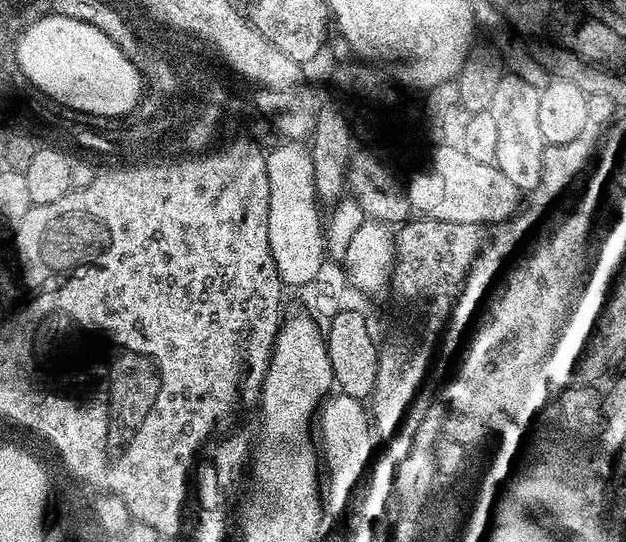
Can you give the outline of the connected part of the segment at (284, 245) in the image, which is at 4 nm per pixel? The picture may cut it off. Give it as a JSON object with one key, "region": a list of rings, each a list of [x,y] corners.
{"region":[[[279,143],[275,150],[270,150],[267,153],[267,171],[269,181],[269,248],[266,251],[266,258],[270,261],[270,267],[275,275],[276,282],[282,283],[283,281],[287,285],[291,285],[294,281],[296,283],[304,283],[313,276],[314,272],[317,271],[320,262],[325,257],[325,240],[324,240],[324,226],[321,224],[321,215],[319,219],[320,206],[317,204],[317,198],[315,195],[315,180],[313,179],[313,163],[311,162],[311,154],[302,144],[299,143]]]}

